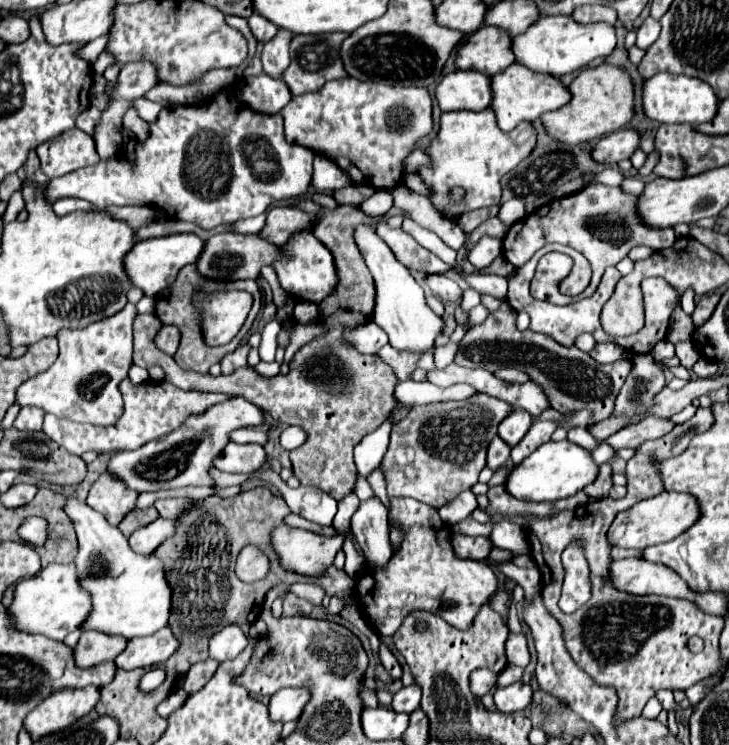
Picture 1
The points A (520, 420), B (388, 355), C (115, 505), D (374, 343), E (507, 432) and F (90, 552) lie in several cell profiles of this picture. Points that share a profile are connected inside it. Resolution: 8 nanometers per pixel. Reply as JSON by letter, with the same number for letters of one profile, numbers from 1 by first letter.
{"A":1,"B":2,"C":3,"D":4,"E":1,"F":5}

